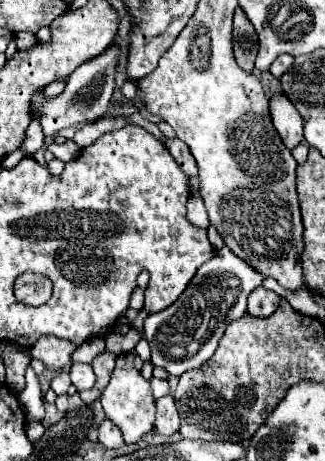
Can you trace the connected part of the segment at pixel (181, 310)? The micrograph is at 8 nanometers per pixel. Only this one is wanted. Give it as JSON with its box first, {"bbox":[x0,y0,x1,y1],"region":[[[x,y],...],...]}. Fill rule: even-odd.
{"bbox":[136,245,262,377],"region":[[[224,245],[196,271],[190,287],[186,287],[186,291],[166,311],[146,317],[146,339],[142,337],[138,341],[136,353],[142,357],[142,361],[148,361],[152,349],[152,363],[164,367],[176,377],[180,377],[184,371],[202,367],[214,355],[226,327],[246,313],[246,299],[260,283],[262,275],[256,275],[254,269],[246,267],[246,263],[232,255],[232,251]]]}

